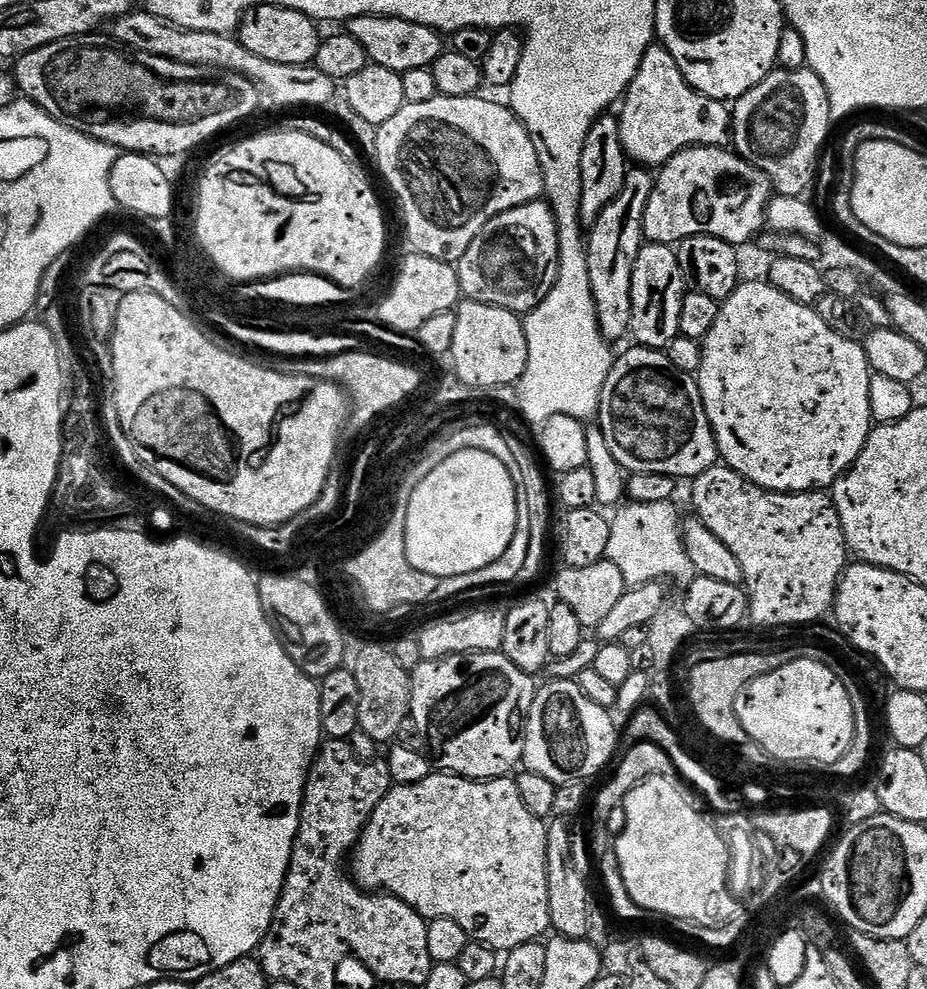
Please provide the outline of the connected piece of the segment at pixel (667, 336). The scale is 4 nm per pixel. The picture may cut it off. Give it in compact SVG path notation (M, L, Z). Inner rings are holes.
M645 243L632 266L630 278L630 336L637 345L657 350L667 349L668 343L680 335L678 318L686 291L686 281L680 272L675 247Z

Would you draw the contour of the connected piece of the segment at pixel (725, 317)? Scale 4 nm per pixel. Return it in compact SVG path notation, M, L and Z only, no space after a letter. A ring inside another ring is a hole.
M763 279L752 280L749 284L737 283L733 292L720 304L720 313L710 326L710 334L706 334L700 345L702 362L698 373L698 383L702 402L706 410L706 418L712 427L716 445L720 451L720 460L732 468L751 484L764 488L768 492L811 492L824 490L836 483L836 479L847 472L848 467L862 454L872 433L874 421L870 414L870 382L874 375L868 366L863 343L842 338L842 334L834 334L822 318L818 318L815 307L794 302L794 298L786 298L782 290L765 282Z

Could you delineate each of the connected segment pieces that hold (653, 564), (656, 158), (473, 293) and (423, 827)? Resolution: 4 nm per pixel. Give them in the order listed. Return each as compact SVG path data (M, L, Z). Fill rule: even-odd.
M650 502L649 504L625 503L611 517L610 523L610 542L608 543L607 560L614 562L614 566L618 566L618 570L622 570L622 578L625 585L635 586L645 584L646 582L669 582L673 580L676 584L687 586L696 579L698 573L694 562L690 562L690 558L684 549L684 537L682 535L682 516L676 513L675 503L669 502Z
M653 46L646 50L641 58L640 69L632 79L632 85L622 97L624 109L618 112L620 121L620 145L629 161L640 166L656 164L662 166L674 154L684 148L715 148L724 146L730 140L730 108L725 101L712 100L691 88L678 70L674 58L663 46Z
M543 199L498 214L482 226L455 265L463 299L498 306L517 314L531 312L542 299L542 289L557 263L559 250L556 219Z
M433 774L422 778L422 782L413 784L397 784L378 802L374 814L360 833L354 851L350 856L350 876L356 887L369 893L384 893L396 896L406 906L410 906L418 915L428 920L450 918L466 930L466 934L475 943L485 944L487 948L500 954L507 954L511 948L530 944L541 939L540 935L551 929L550 922L550 890L548 889L548 830L543 819L536 817L526 808L519 794L519 786L515 779L498 780L465 780L463 776L451 774Z

